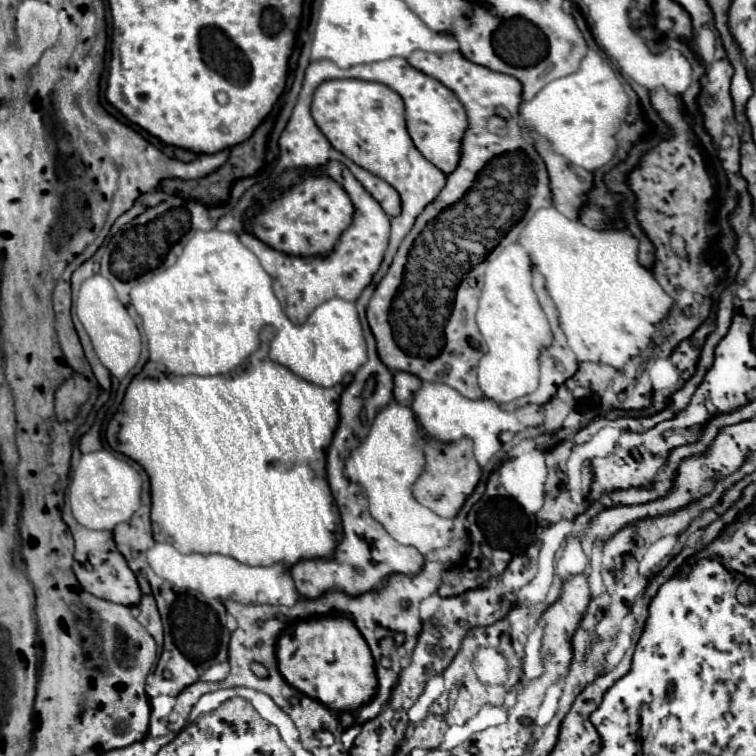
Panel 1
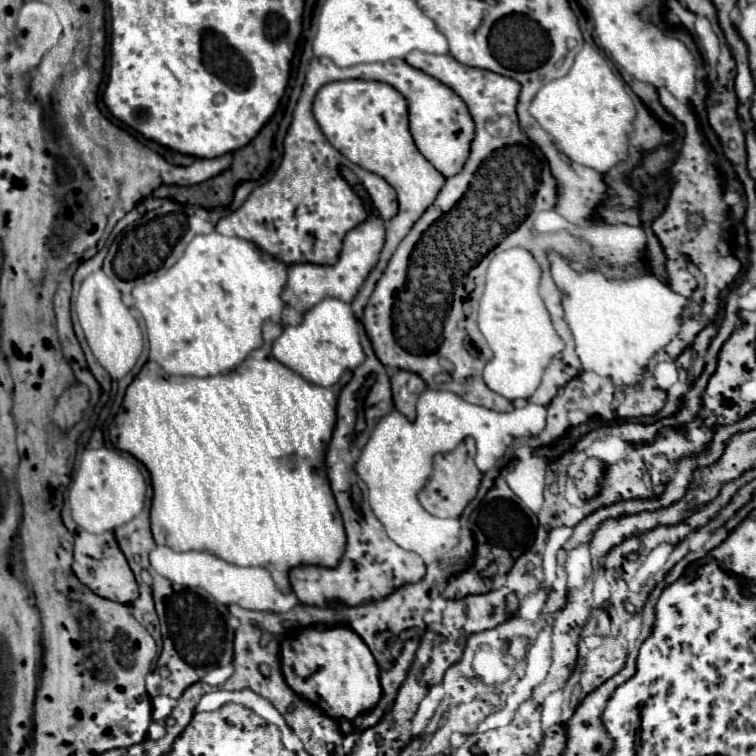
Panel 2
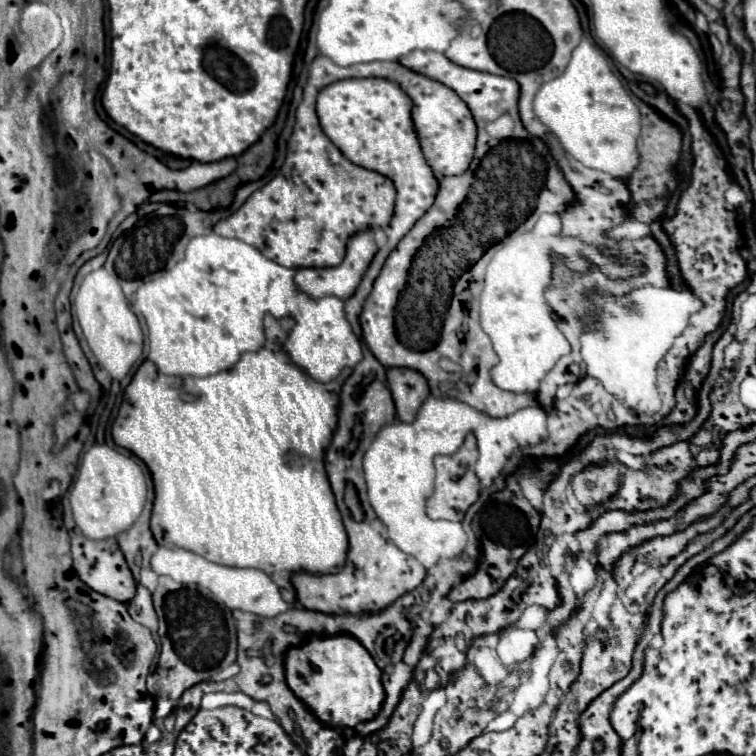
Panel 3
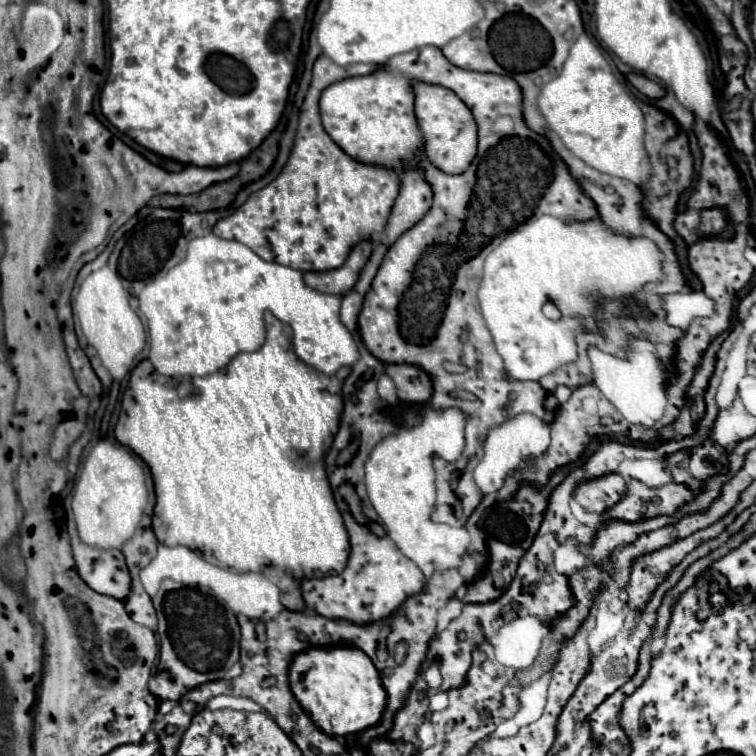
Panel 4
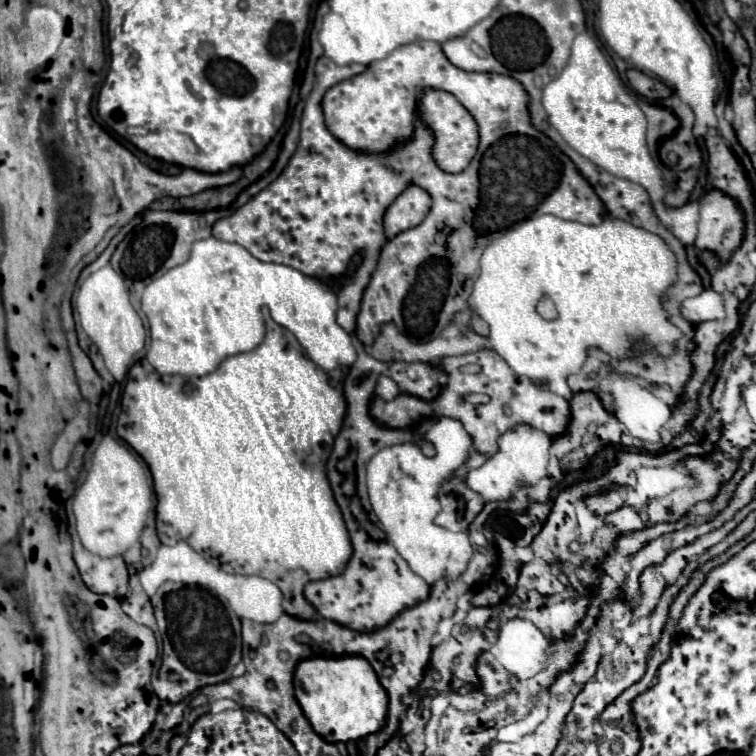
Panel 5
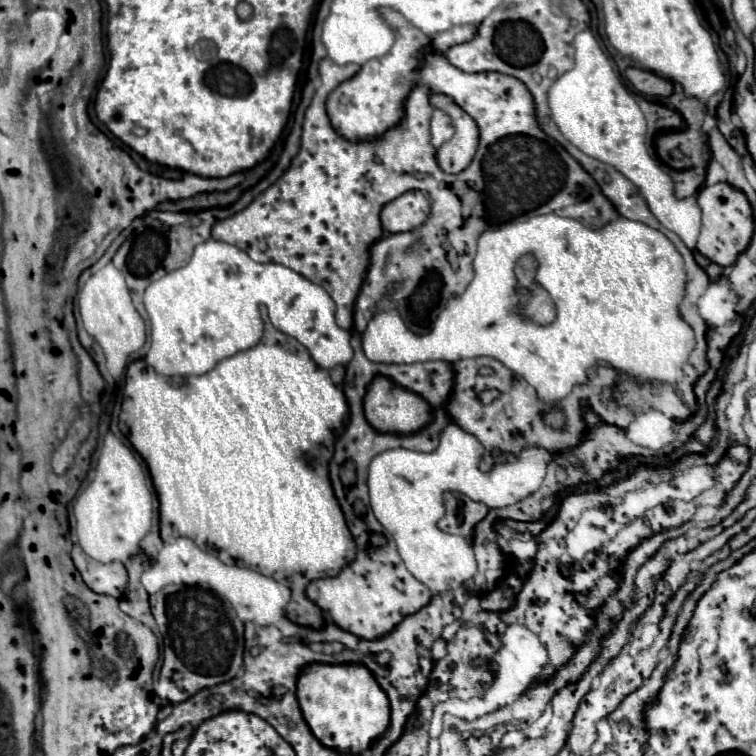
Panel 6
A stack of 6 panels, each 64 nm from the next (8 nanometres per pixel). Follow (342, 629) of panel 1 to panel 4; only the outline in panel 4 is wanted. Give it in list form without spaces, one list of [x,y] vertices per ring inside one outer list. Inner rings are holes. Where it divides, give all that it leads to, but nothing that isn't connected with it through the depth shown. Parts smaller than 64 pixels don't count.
[[[306,650],[290,666],[290,686],[312,722],[328,736],[348,736],[372,728],[386,708],[386,690],[372,660],[362,650]]]

